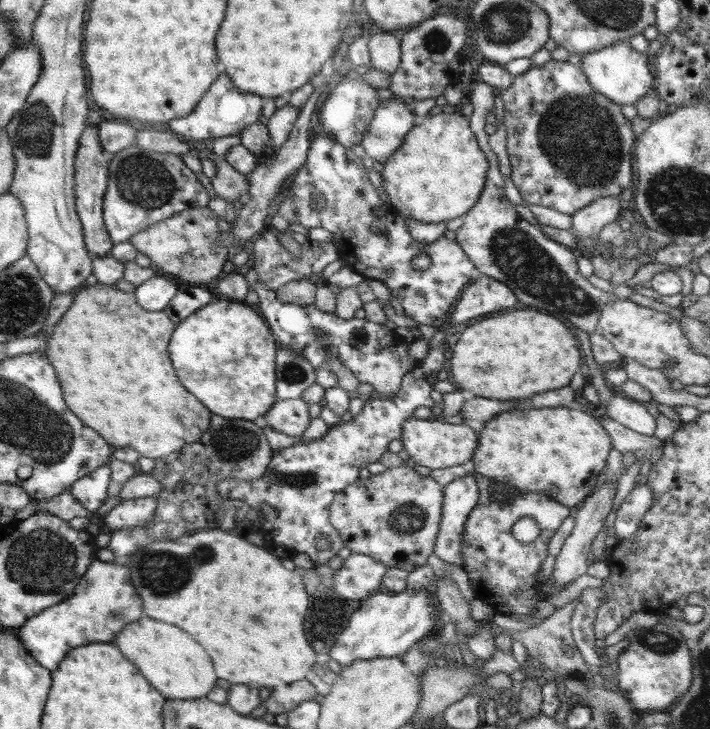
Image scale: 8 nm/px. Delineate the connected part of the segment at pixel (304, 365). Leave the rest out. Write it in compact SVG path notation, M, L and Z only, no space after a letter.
M279 347L276 356L276 391L278 400L301 399L302 394L316 382L316 369L312 364L291 348Z

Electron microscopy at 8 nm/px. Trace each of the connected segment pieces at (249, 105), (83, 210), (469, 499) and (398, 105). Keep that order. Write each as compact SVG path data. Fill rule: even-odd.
M222 74L210 85L204 96L195 104L188 116L169 120L170 130L186 138L205 139L239 136L248 125L258 123L262 115L262 97L250 92L241 92Z
M87 124L79 140L74 161L74 180L76 196L75 206L82 223L86 250L96 256L108 256L112 250L113 242L103 221L103 200L108 184L109 156L101 146L99 127Z
M474 473L448 483L443 487L443 492L442 518L433 553L445 563L464 566L460 552L460 543L464 539L464 523L479 499Z
M398 97L382 99L374 112L370 128L364 132L361 145L370 158L384 164L404 143L404 137L416 124L412 106Z

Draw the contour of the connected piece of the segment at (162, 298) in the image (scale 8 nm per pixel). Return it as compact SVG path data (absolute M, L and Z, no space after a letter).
M167 275L154 276L138 285L133 295L138 304L149 311L164 311L170 300L176 296L176 279Z

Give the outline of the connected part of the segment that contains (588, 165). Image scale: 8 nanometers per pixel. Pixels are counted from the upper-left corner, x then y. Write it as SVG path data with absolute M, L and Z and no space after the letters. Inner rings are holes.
M548 60L548 62L542 66L532 66L526 70L524 74L514 76L512 84L498 93L501 95L504 102L506 146L511 164L511 178L524 201L571 215L574 214L576 210L587 207L588 204L594 202L596 199L610 196L620 197L622 191L630 186L633 168L632 153L636 140L631 122L622 114L621 105L608 100L608 97L601 95L592 88L592 85L588 82L587 76L582 72L579 65L574 65L568 61Z

